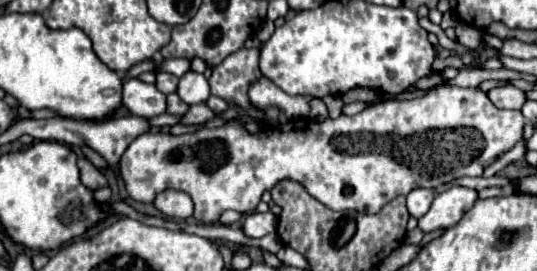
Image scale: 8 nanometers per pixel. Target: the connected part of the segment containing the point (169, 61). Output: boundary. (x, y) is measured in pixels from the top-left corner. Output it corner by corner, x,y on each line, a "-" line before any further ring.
156,58
156,72
170,72
174,76
182,76
190,70
190,62
186,58

